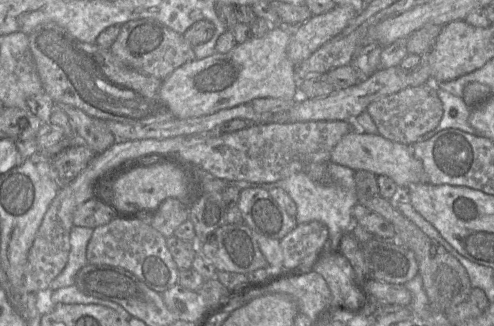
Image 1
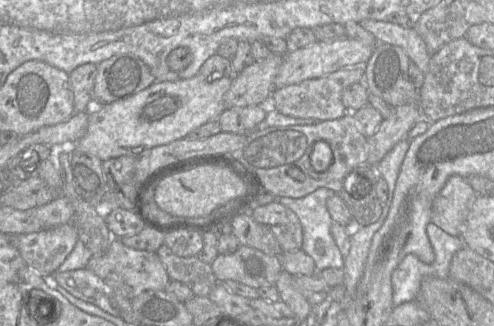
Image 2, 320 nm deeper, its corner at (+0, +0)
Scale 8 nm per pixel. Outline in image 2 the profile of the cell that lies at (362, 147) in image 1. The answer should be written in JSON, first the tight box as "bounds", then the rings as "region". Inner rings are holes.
{"bounds":[431,177,477,237],"region":[[[449,177],[432,202],[431,222],[450,235],[461,237],[477,196],[466,178]]]}

